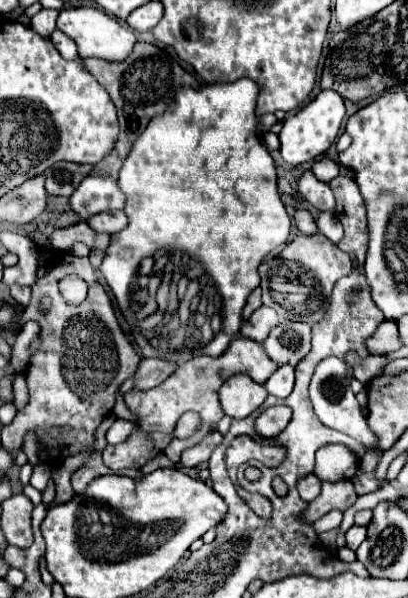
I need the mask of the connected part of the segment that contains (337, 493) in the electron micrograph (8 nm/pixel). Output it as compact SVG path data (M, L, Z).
M347 480L321 482L321 494L307 504L307 508L301 512L301 518L305 524L313 524L315 520L319 520L331 510L345 512L355 504L355 500L357 500L357 494L351 482Z

